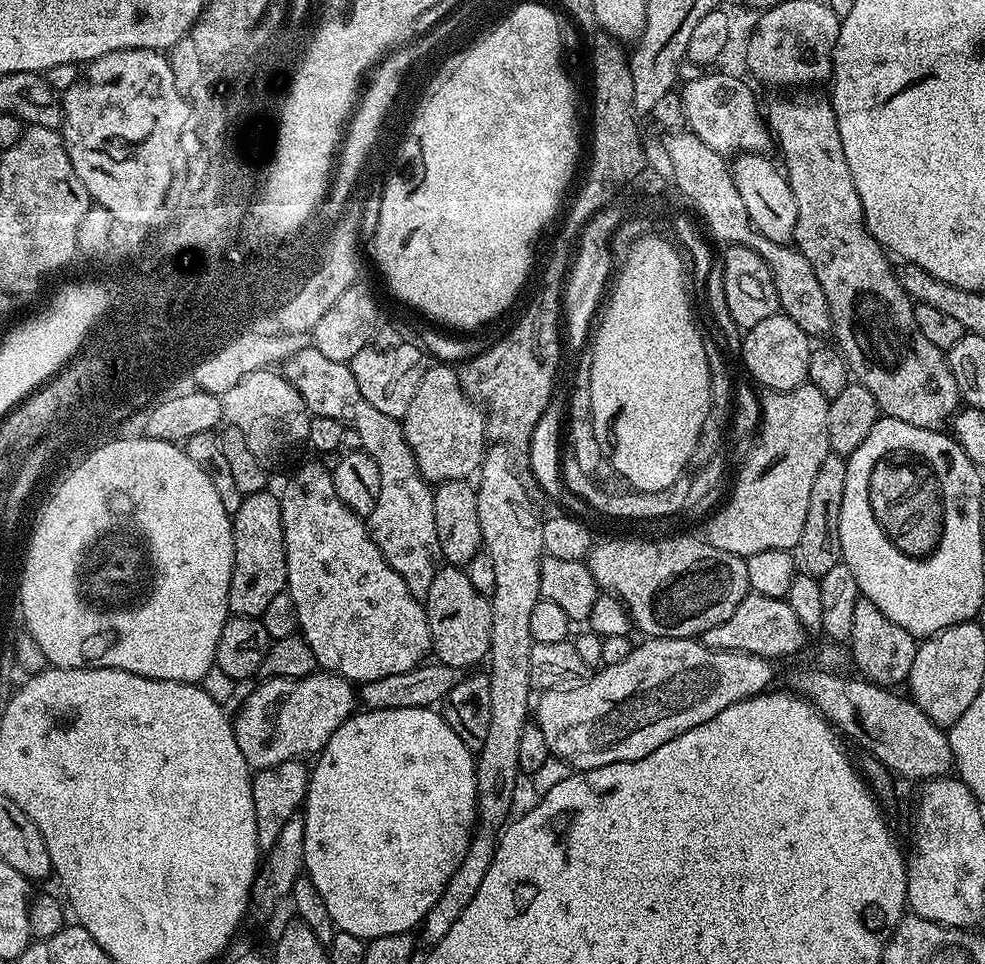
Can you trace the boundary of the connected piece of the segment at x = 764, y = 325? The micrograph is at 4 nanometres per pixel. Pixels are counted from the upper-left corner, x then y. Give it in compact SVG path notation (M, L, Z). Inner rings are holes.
M777 314L758 322L758 326L747 329L743 336L744 345L740 348L740 356L744 359L744 368L761 384L761 389L785 392L794 390L807 381L814 344L802 326L798 326L798 322L789 316Z

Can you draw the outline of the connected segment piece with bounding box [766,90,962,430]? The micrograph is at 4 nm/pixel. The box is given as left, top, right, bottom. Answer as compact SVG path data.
M812 90L805 92L808 92L805 96L792 94L789 100L776 100L766 108L768 131L774 134L778 152L780 148L782 171L788 178L794 202L798 206L794 247L804 255L806 262L810 262L810 266L814 266L822 294L826 294L832 315L831 335L836 336L835 347L844 355L849 373L859 384L866 386L870 394L874 394L874 402L878 402L881 413L910 422L910 426L943 429L962 404L948 357L918 330L918 322L914 322L913 301L904 293L894 268L892 272L893 261L864 224L862 202L858 198L858 190L854 190L850 166L846 166L846 150L842 150L842 138L838 134L831 99L824 97L823 100L815 96Z

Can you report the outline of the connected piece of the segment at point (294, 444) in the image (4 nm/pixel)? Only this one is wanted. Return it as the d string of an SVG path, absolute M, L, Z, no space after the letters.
M272 368L250 371L222 396L223 421L239 429L250 452L269 470L282 467L300 450L307 449L312 415L305 399L283 375Z

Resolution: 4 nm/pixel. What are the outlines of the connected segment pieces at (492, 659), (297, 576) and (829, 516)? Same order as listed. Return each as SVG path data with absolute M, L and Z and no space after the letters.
M499 442L493 443L485 451L478 473L480 484L475 485L478 522L482 526L482 548L494 561L494 590L490 597L490 650L486 657L486 664L489 664L486 674L490 678L490 731L486 733L482 750L475 757L478 831L468 844L466 858L462 858L460 868L450 874L446 890L442 890L438 902L430 906L424 923L419 925L419 939L424 939L428 946L446 938L450 926L462 918L462 910L470 906L470 898L478 894L478 886L482 886L482 878L486 878L486 870L490 870L490 862L494 862L497 836L509 819L508 811L516 796L516 779L522 776L518 766L518 741L522 739L524 725L529 723L530 705L534 700L534 686L530 682L530 650L533 646L530 614L542 599L540 562L546 555L542 542L544 520L536 513L511 458L504 452L507 452L505 445Z
M302 465L289 478L288 485L279 489L278 495L286 546L286 591L294 602L299 635L310 646L317 665L357 685L415 668L427 657L424 655L429 655L432 647L425 605L406 590L406 582L402 582L398 570L386 562L382 550L372 541L367 523L338 498L329 465Z
M830 454L822 458L818 475L814 477L814 487L810 490L810 506L806 509L806 526L802 526L802 538L798 538L794 549L797 569L803 575L821 577L835 564L841 563L840 515L842 514L842 494L846 494L845 457Z

